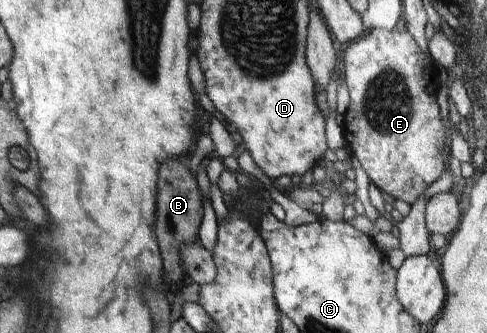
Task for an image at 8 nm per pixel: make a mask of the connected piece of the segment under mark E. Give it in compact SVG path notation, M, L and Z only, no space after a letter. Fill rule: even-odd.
M373 28L358 38L343 53L345 85L349 91L350 104L343 114L341 125L344 141L359 159L365 173L381 192L393 195L410 206L419 201L426 187L437 181L445 173L443 155L445 149L445 125L437 104L438 88L443 84L443 77L438 77L428 68L427 61L419 45L408 32L397 28L393 31Z

